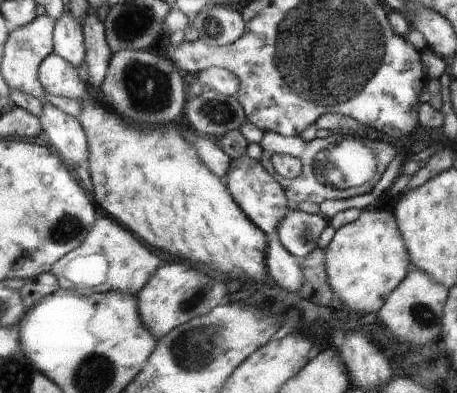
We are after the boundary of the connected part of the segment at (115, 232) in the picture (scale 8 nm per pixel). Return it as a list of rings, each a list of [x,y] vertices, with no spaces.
[[[106,216],[96,220],[94,226],[90,228],[86,240],[78,248],[65,254],[52,266],[51,273],[58,279],[59,288],[65,291],[74,290],[72,288],[74,284],[62,276],[64,274],[64,268],[72,260],[108,260],[106,280],[100,286],[96,286],[94,292],[124,292],[126,294],[132,294],[132,296],[137,296],[148,280],[152,278],[156,270],[158,270],[158,267],[163,264],[158,253],[152,253],[144,244],[136,240],[128,229],[124,229],[114,219],[111,217],[106,218]]]

